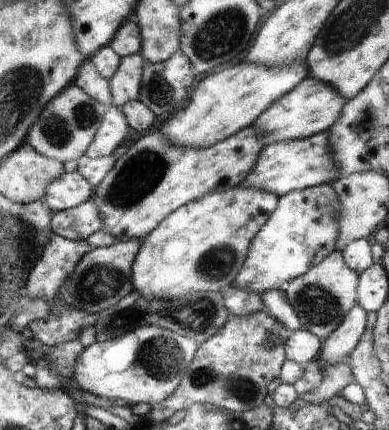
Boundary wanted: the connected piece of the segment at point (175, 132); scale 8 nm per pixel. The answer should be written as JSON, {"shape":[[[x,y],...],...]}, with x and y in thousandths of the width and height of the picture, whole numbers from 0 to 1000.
{"shape":[[[789,142],[738,149],[735,153],[692,153],[650,144],[625,144],[589,151],[586,160],[571,160],[560,170],[524,177],[499,207],[486,244],[447,279],[437,279],[416,300],[455,335],[483,344],[535,344],[571,330],[596,314],[612,312],[640,293],[653,291],[674,265],[725,226],[735,223],[756,202],[763,202],[794,174]]]}

